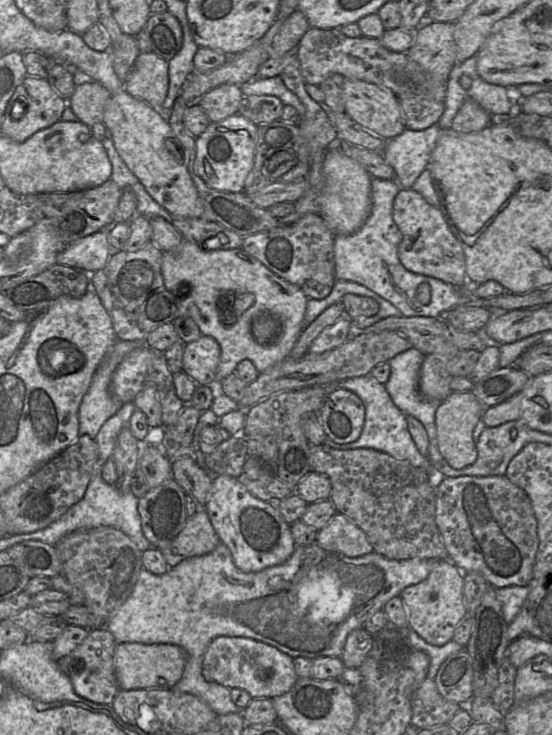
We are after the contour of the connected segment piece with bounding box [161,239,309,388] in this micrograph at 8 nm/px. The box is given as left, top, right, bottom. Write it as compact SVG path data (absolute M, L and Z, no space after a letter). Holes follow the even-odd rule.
M184 239L176 249L163 252L161 270L166 289L175 296L178 316L192 318L198 325L201 334L214 338L221 348L220 362L214 384L216 388L223 379L235 372L237 365L242 360L252 361L257 371L262 373L277 362L290 356L293 347L304 330L304 316L309 300L308 296L300 287L276 275L242 248L206 250L200 245ZM181 285L188 285L185 286L190 290L188 296L180 297ZM244 294L252 294L255 301L240 317L235 316L228 303L220 306L220 300L223 296L231 297L230 305L232 306L239 296Z

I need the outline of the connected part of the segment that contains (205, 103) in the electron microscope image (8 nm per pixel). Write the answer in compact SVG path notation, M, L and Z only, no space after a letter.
M224 84L204 94L197 103L213 123L237 114L242 98L240 86Z

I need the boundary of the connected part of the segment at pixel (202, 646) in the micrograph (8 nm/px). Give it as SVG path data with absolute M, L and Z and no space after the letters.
M220 542L212 552L202 556L184 559L176 566L170 567L164 574L155 575L147 571L145 568L142 568L139 572L137 582L131 595L119 608L117 608L112 613L108 620L106 629L112 633L118 644L129 642L142 644L173 644L180 646L187 654L187 661L182 678L173 688L179 692L189 693L201 698L218 715L228 713L242 713L243 709L240 709L233 703L229 688L216 682L209 682L202 675L204 654L214 638L219 636L250 638L273 646L281 652L286 653L291 658L304 657L315 659L319 657L341 657L348 634L354 629L363 628L366 621L373 614L379 610L382 610L384 605L390 599L395 596L400 596L400 593L403 589L410 585L424 581L433 568L433 563L435 561L436 559L421 558L393 560L388 559L377 552L371 552L360 557L347 557L338 552L325 550L317 543L313 543L307 546L296 546L290 558L280 565L268 567L258 572L245 573L235 566L230 549L224 543Z

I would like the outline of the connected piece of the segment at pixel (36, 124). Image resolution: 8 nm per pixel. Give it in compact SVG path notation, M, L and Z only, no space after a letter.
M27 75L17 86L7 104L1 125L1 134L15 142L25 142L39 130L60 121L67 105L68 100L61 97L47 79Z

